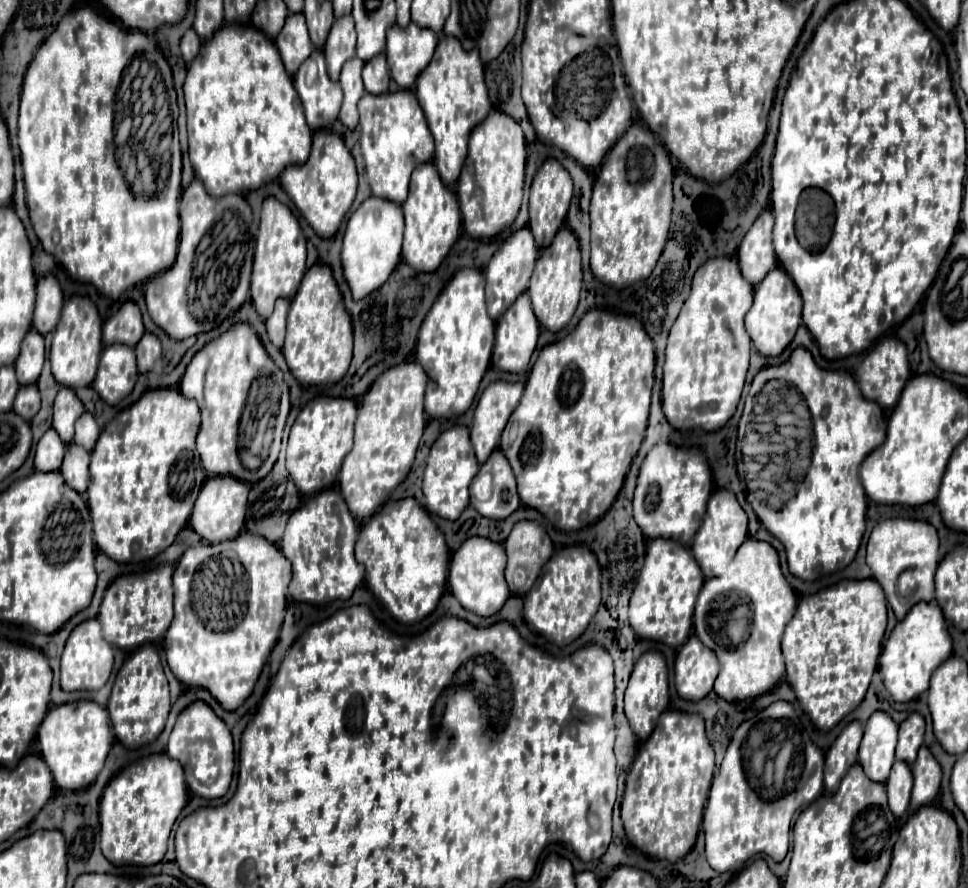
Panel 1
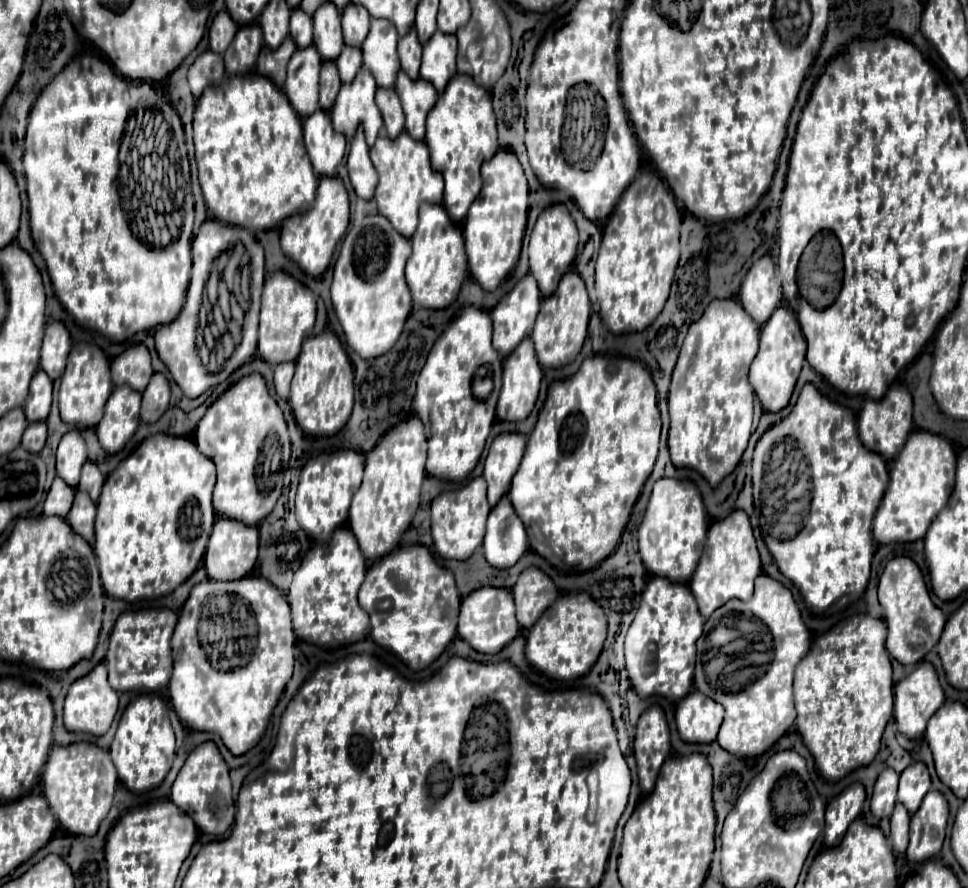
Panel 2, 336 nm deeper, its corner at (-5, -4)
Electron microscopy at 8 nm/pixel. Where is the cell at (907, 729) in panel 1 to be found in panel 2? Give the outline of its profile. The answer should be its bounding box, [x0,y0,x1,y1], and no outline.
[898,763,930,813]

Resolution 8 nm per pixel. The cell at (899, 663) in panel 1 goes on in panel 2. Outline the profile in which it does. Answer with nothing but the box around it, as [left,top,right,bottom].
[894,661,944,739]

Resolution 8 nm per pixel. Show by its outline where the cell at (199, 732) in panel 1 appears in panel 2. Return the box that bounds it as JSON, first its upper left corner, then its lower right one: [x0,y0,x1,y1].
[172,741,234,835]

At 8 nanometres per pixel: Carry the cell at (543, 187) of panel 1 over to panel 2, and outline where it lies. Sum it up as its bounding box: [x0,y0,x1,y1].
[528,205,578,297]

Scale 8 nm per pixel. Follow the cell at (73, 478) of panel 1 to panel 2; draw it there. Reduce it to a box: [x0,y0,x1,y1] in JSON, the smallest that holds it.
[66,491,96,545]

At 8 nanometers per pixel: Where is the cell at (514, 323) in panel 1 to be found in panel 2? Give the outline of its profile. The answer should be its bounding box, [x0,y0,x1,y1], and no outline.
[496,339,542,421]

